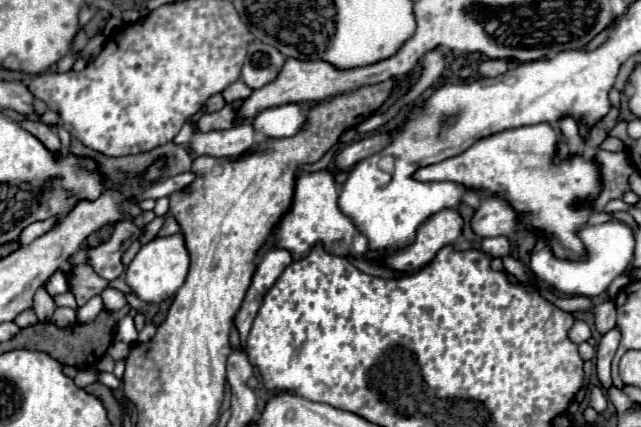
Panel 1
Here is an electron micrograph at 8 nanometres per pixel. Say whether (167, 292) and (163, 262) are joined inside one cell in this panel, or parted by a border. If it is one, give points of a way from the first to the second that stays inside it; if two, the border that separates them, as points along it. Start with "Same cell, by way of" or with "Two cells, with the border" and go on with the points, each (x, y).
Same cell, by way of (167, 277)

